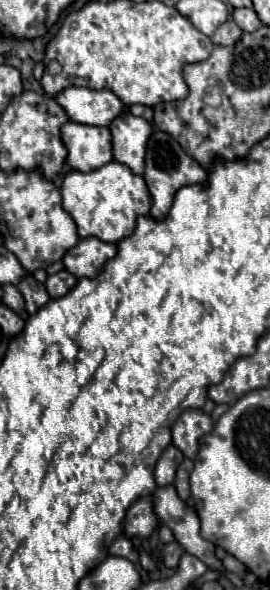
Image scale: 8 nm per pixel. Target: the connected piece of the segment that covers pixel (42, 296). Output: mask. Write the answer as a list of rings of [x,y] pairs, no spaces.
[[[31,275],[25,277],[25,279],[17,285],[17,289],[21,291],[21,295],[23,295],[23,299],[25,299],[25,309],[27,309],[29,315],[37,313],[37,311],[51,299],[49,293],[47,293],[47,289],[45,289],[45,285],[39,283],[39,281],[35,281]]]

